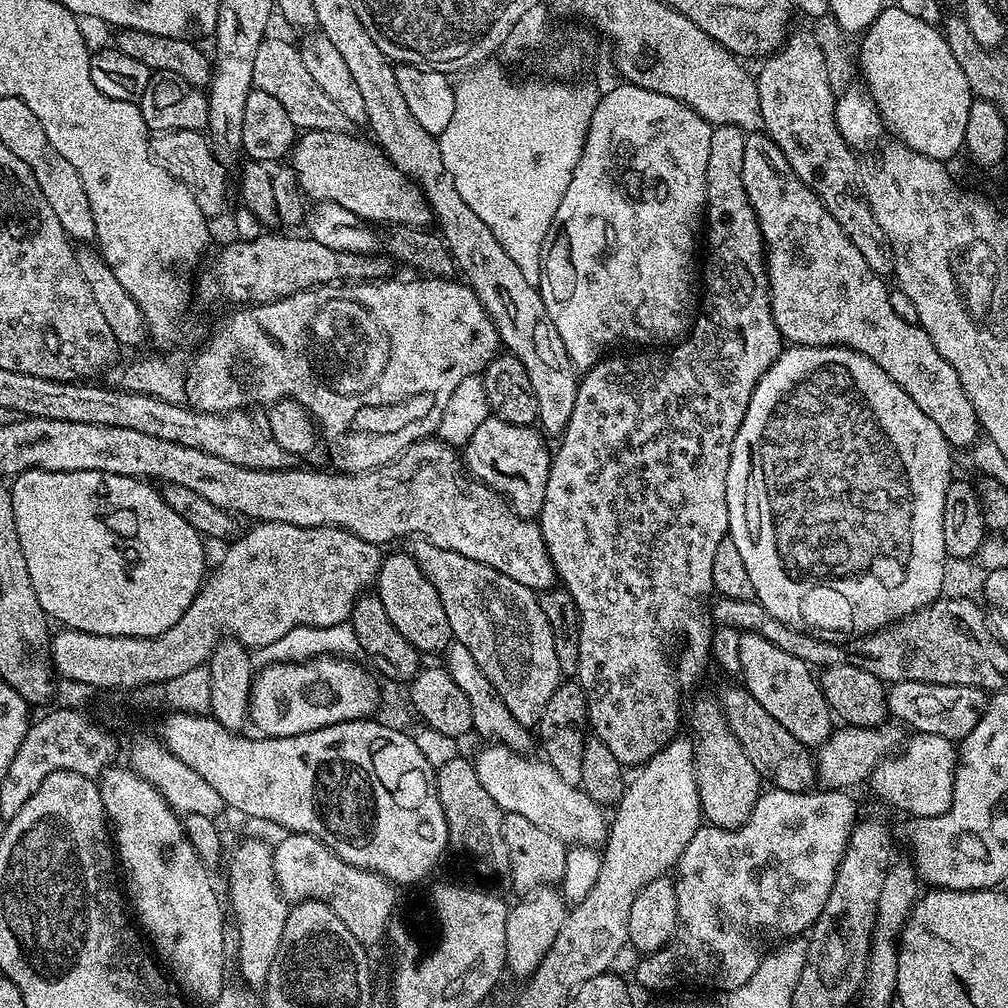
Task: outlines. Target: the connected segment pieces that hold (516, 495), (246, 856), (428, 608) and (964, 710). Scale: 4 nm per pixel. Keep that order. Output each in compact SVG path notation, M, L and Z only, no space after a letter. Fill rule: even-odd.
M489 414L482 422L482 426L478 426L478 430L474 430L472 437L467 440L462 456L469 469L485 464L500 476L513 476L516 480L505 482L502 495L511 504L512 511L517 516L528 518L539 513L544 505L550 452L544 449L543 439L545 440L545 437L527 423L511 424L509 420L501 420L499 416Z
M257 838L244 840L228 864L228 900L236 915L234 948L237 950L236 964L240 967L240 976L249 989L260 990L267 985L278 942L282 942L282 926L286 926L290 904L276 887L272 869L273 846Z
M407 551L396 552L393 556L385 555L381 559L374 588L382 606L386 606L386 614L390 614L390 622L398 626L398 634L414 645L417 653L443 653L453 643L450 622L446 618L446 610L442 610L442 598L438 598L438 590L434 590L432 583L422 574L416 559Z
M899 680L887 689L889 713L904 724L916 728L917 733L929 736L938 734L953 742L963 741L970 726L977 727L986 709L985 689L961 684L931 684L921 680ZM942 694L950 694L952 702L942 702Z

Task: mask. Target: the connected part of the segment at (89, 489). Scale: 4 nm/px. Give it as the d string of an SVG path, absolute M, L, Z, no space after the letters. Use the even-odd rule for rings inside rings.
M29 470L19 473L11 481L10 491L14 506L14 518L16 519L16 533L22 542L26 566L30 570L32 585L45 616L53 621L61 620L61 625L64 628L75 628L78 632L89 632L99 636L160 636L170 626L174 626L174 622L178 622L178 618L182 618L182 614L188 609L193 598L198 595L200 586L206 579L206 571L204 572L205 541L200 533L193 530L185 517L175 514L159 516L152 509L152 499L155 501L158 496L157 489L151 488L148 484L151 483L135 476L119 476L117 473L98 471L45 472ZM72 548L104 548L104 580L100 580L100 564L92 564L92 560L72 560Z

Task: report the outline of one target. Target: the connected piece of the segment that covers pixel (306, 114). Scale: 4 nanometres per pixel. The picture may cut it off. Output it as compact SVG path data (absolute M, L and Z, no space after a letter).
M265 38L258 46L258 54L254 54L252 83L282 102L286 114L290 114L290 122L297 130L330 132L345 123L340 107L322 91L322 86L318 86L314 78L310 78L310 70L306 70L306 62L302 62L300 57L300 48L288 40Z

